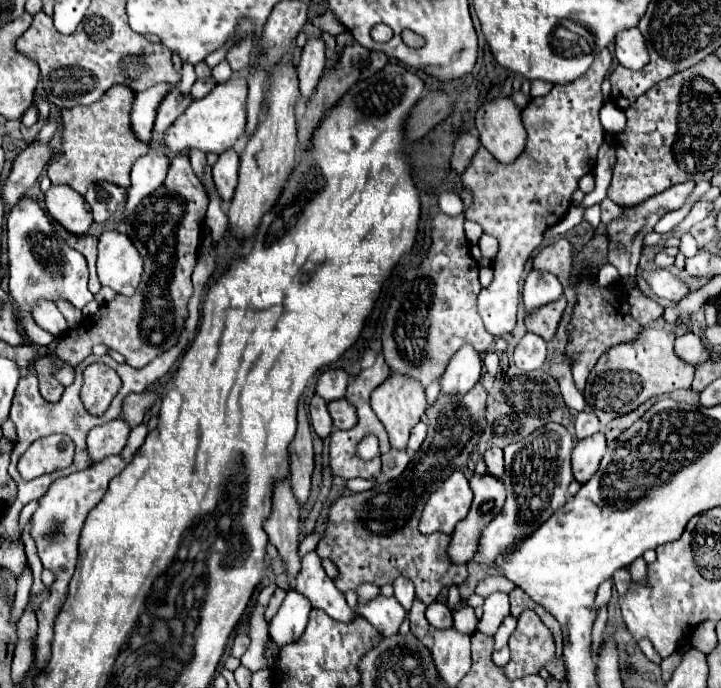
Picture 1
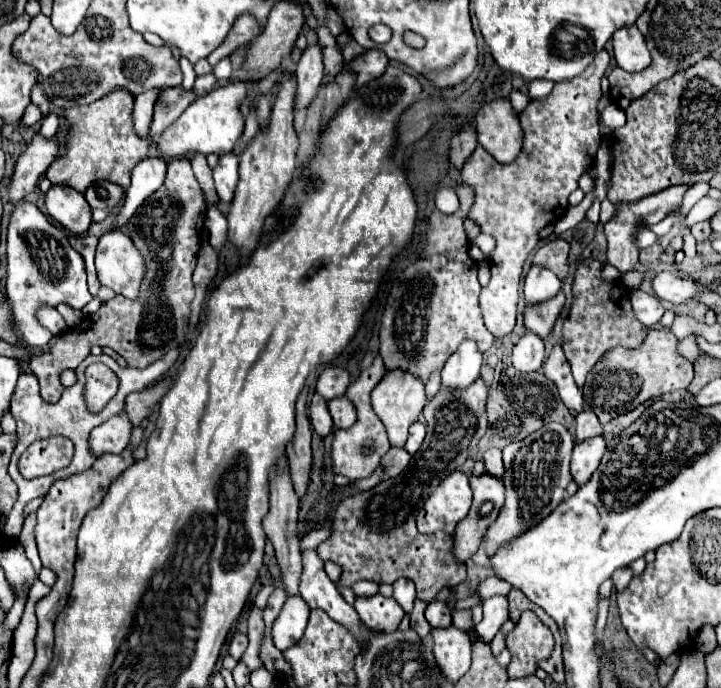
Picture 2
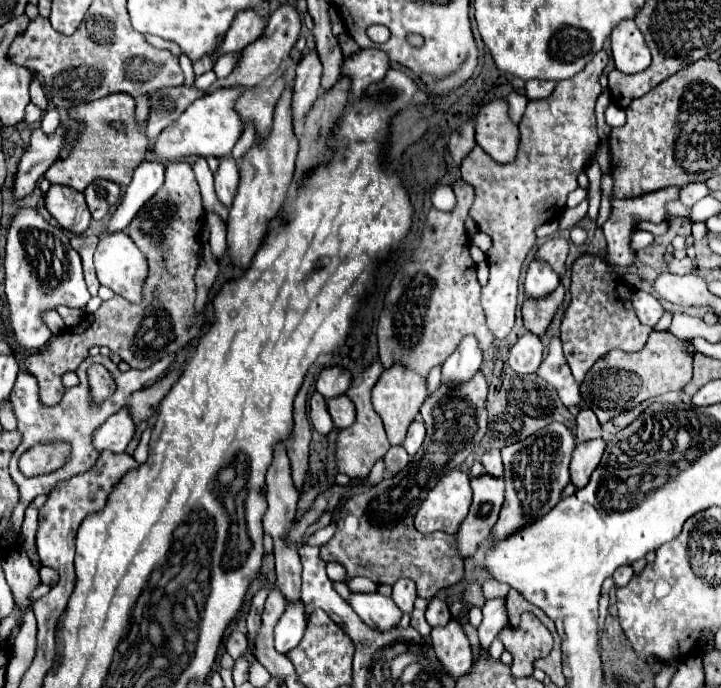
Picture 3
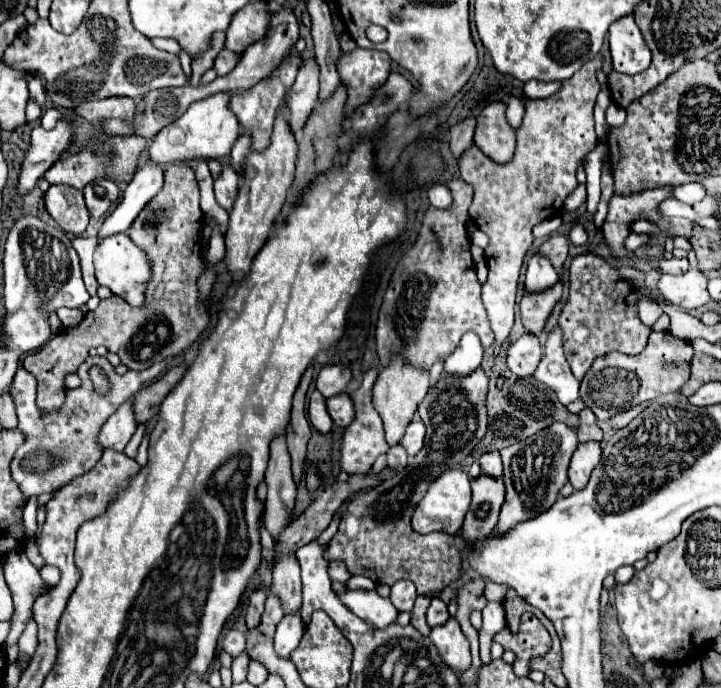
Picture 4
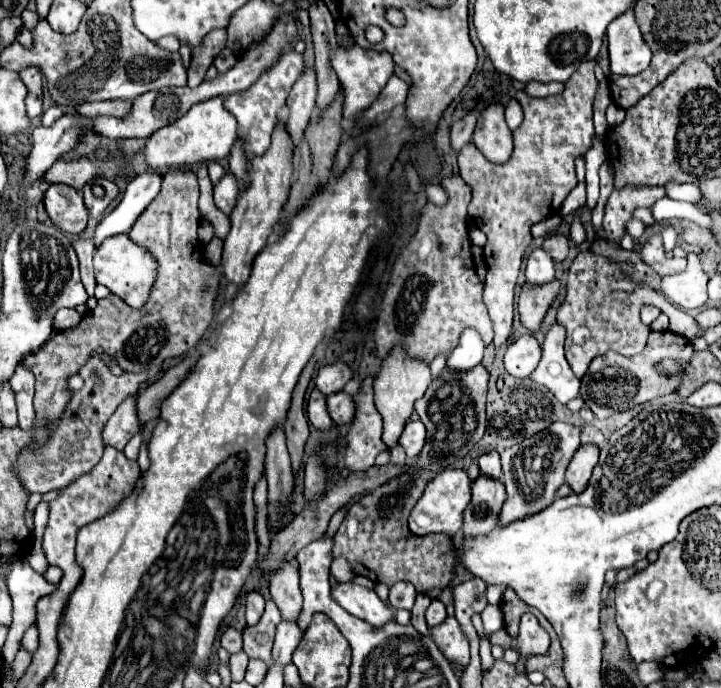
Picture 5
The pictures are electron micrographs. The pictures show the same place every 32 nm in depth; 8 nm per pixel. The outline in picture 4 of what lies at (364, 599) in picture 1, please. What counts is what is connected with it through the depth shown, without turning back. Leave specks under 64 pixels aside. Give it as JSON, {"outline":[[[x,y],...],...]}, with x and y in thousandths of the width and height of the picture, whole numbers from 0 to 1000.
{"outline":[[[488,837],[480,849],[485,849],[485,855],[499,855],[499,858],[521,858],[521,849],[516,843],[510,843],[508,837]]]}

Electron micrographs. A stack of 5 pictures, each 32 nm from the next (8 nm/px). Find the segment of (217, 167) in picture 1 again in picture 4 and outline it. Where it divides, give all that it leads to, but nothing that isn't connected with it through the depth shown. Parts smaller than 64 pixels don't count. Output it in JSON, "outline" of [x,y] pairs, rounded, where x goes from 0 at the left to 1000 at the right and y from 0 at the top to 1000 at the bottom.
{"outline":[[[316,235],[308,238],[308,250],[302,253],[302,259],[297,262],[297,279],[300,279],[300,291],[308,302],[319,305],[330,279],[330,253],[325,247],[325,241]]]}

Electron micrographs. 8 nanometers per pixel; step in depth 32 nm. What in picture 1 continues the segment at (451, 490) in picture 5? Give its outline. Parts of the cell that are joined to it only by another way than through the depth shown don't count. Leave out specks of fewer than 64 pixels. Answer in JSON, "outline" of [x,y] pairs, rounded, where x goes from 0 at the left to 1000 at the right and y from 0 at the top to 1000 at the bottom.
{"outline":[[[632,683],[616,703],[599,715],[583,753],[583,773],[627,776],[630,765],[649,750],[655,733],[655,712],[646,692]]]}

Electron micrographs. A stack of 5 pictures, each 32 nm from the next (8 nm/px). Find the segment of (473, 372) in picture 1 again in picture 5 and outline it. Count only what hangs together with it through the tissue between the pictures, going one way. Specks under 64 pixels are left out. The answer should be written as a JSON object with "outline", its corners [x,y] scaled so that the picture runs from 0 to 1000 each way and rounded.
{"outline":[[[644,480],[638,488],[638,500],[621,515],[619,535],[632,541],[649,541],[669,526],[669,512],[671,512],[671,500],[663,483]]]}

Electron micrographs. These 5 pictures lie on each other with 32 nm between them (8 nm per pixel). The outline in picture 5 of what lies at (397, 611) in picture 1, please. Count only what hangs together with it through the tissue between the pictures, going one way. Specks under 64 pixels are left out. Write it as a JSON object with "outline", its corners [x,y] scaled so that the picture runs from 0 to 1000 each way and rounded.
{"outline":[[[477,846],[460,855],[460,866],[466,875],[474,878],[477,887],[521,913],[530,913],[533,907],[546,901],[549,887],[538,881],[538,875],[527,872],[519,858],[494,852],[488,846]]]}

